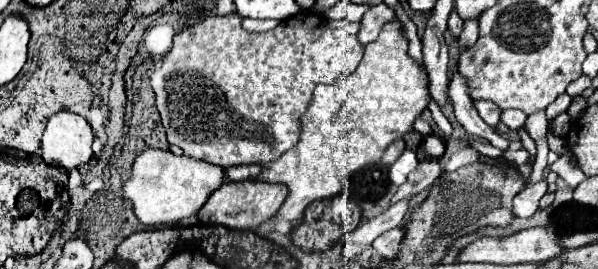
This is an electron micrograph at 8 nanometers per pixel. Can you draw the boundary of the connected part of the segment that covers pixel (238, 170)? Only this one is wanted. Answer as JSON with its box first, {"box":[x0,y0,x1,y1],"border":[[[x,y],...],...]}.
{"box":[226,165,260,181],"border":[[[238,165],[238,167],[228,167],[226,177],[232,181],[242,181],[242,179],[254,179],[260,173],[260,165]]]}

